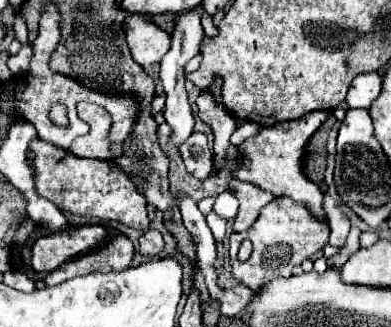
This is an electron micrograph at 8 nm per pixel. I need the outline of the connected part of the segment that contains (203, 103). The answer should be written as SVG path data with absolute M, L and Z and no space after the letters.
M201 93L197 97L197 107L199 107L199 117L211 125L215 141L213 141L213 151L215 151L215 161L217 165L221 165L225 149L229 147L229 137L233 135L237 123L235 119L225 111L225 107L221 107L221 103L215 101L215 97L211 93Z

